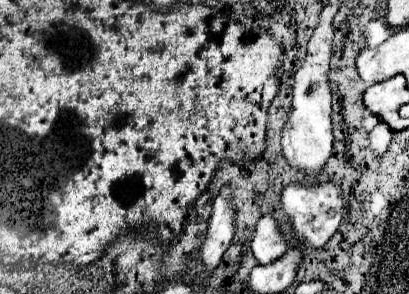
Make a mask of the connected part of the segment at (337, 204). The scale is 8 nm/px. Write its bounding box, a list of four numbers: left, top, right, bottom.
[281,182,343,248]

